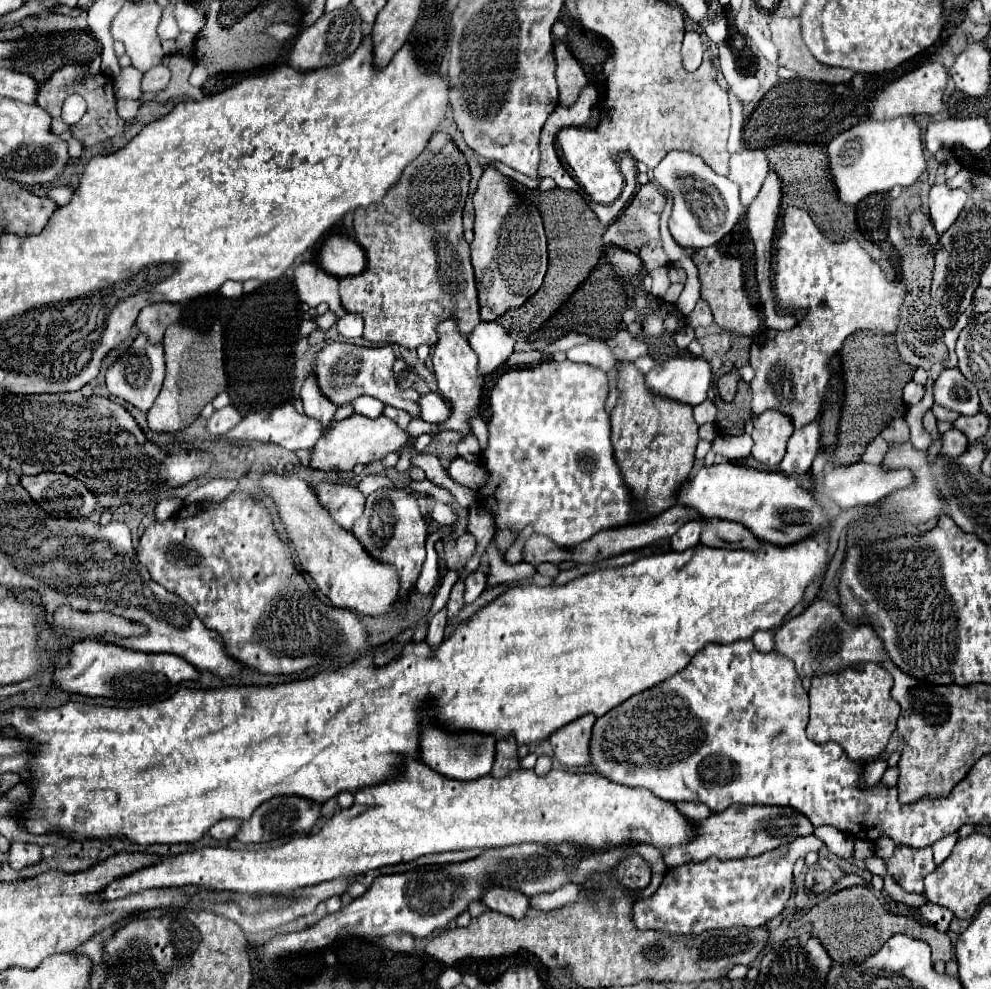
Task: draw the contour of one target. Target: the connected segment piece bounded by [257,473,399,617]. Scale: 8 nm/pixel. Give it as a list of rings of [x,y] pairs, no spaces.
[[[269,473],[261,475],[257,483],[261,491],[275,501],[301,569],[311,575],[333,605],[341,609],[349,607],[361,615],[373,617],[385,615],[389,607],[395,605],[399,595],[399,577],[395,567],[371,559],[351,531],[335,527],[335,523],[331,523],[331,515],[319,507],[315,491],[303,479],[295,475],[281,477]]]

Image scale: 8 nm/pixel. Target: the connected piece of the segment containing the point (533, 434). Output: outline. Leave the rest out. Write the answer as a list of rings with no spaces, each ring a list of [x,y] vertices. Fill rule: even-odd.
[[[569,359],[565,361],[543,361],[535,367],[519,367],[519,369],[511,369],[507,373],[503,373],[497,381],[497,385],[491,389],[491,421],[489,421],[489,447],[483,453],[483,463],[489,471],[489,481],[487,485],[483,485],[477,491],[479,501],[483,501],[487,505],[487,509],[493,509],[495,515],[495,527],[501,529],[511,529],[515,533],[521,533],[527,525],[531,525],[535,529],[535,533],[547,535],[549,539],[553,539],[559,547],[575,547],[583,541],[587,541],[589,537],[593,537],[595,533],[599,533],[601,529],[611,529],[611,527],[619,527],[625,525],[627,519],[631,517],[633,505],[629,499],[629,489],[623,485],[623,479],[619,475],[619,467],[615,463],[613,457],[613,447],[611,447],[611,423],[609,423],[609,415],[605,411],[605,397],[609,395],[609,381],[607,375],[591,365],[583,365],[583,363],[573,363]],[[491,485],[497,485],[497,489],[491,493]]]

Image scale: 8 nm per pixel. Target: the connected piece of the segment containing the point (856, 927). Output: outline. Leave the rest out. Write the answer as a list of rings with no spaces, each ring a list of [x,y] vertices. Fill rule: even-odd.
[[[863,885],[831,893],[823,901],[819,901],[803,917],[803,921],[813,925],[813,931],[811,931],[813,937],[817,937],[821,941],[821,945],[827,949],[829,957],[835,963],[863,961],[871,953],[879,951],[883,947],[883,943],[889,937],[893,937],[895,933],[905,933],[909,937],[915,937],[915,939],[921,939],[921,941],[929,943],[929,947],[933,951],[933,961],[941,961],[943,959],[947,963],[953,957],[953,943],[951,943],[947,933],[939,933],[933,925],[919,923],[919,921],[915,921],[911,917],[889,913],[879,903],[879,899],[873,895],[873,891],[869,887],[863,887]]]

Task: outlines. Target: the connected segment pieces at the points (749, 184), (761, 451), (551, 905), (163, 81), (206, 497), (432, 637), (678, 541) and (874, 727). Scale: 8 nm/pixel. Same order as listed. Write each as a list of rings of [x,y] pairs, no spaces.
[[[743,149],[731,157],[729,179],[741,185],[741,201],[749,205],[761,191],[769,175],[769,161],[761,149]]]
[[[765,411],[759,417],[755,417],[755,427],[753,427],[753,451],[751,455],[763,465],[763,467],[779,467],[787,439],[793,433],[793,423],[789,417],[781,415],[779,411]]]
[[[569,883],[567,887],[561,887],[559,891],[547,893],[547,895],[537,895],[535,899],[529,899],[529,903],[537,909],[555,909],[555,907],[563,907],[567,903],[573,903],[579,895],[577,891],[579,887],[575,883]]]
[[[155,65],[151,67],[145,75],[143,75],[143,81],[141,81],[141,91],[143,93],[157,93],[161,89],[167,87],[171,79],[171,73],[165,65]]]
[[[235,477],[213,479],[205,485],[199,485],[195,489],[195,493],[189,493],[187,503],[193,503],[193,501],[221,501],[235,489],[237,489],[237,479]]]
[[[443,607],[439,613],[433,615],[433,619],[429,621],[429,633],[427,633],[427,641],[437,647],[443,641],[445,635],[445,625],[447,625],[447,607]]]
[[[689,521],[683,527],[679,527],[677,533],[671,537],[673,551],[685,551],[695,547],[699,543],[699,533],[701,533],[701,521]]]
[[[863,663],[859,667],[845,667],[839,673],[815,675],[809,687],[811,717],[807,737],[815,743],[835,741],[843,745],[847,755],[855,761],[877,757],[895,731],[895,723],[901,713],[899,703],[889,695],[891,687],[893,675],[881,663]]]

